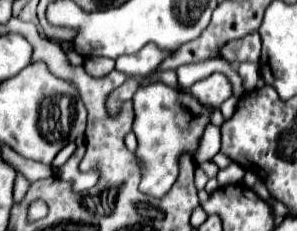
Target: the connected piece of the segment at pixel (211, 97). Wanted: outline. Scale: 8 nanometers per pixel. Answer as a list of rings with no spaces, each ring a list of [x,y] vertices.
[[[212,73],[210,77],[194,83],[190,87],[190,93],[206,107],[220,107],[230,95],[232,95],[232,87],[228,83],[228,79],[222,73]]]

